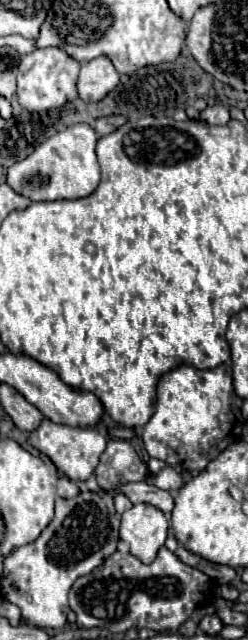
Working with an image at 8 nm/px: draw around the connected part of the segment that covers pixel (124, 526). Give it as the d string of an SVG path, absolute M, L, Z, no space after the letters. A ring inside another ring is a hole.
M135 504L133 508L121 514L121 540L131 546L131 554L137 556L143 564L151 564L157 556L157 550L165 544L169 530L169 518L157 506L151 504Z

